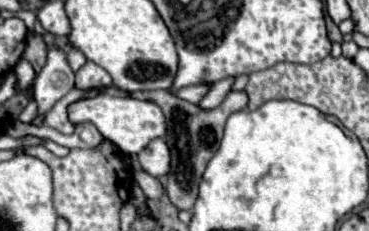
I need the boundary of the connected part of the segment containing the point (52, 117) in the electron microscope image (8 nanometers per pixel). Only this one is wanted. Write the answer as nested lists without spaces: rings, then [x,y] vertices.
[[[73,88],[67,96],[63,96],[57,106],[47,114],[47,126],[53,126],[55,130],[63,132],[63,134],[73,134],[75,132],[75,126],[67,120],[67,106],[75,100],[79,100],[81,96],[85,96],[89,90],[79,90],[79,88]]]

